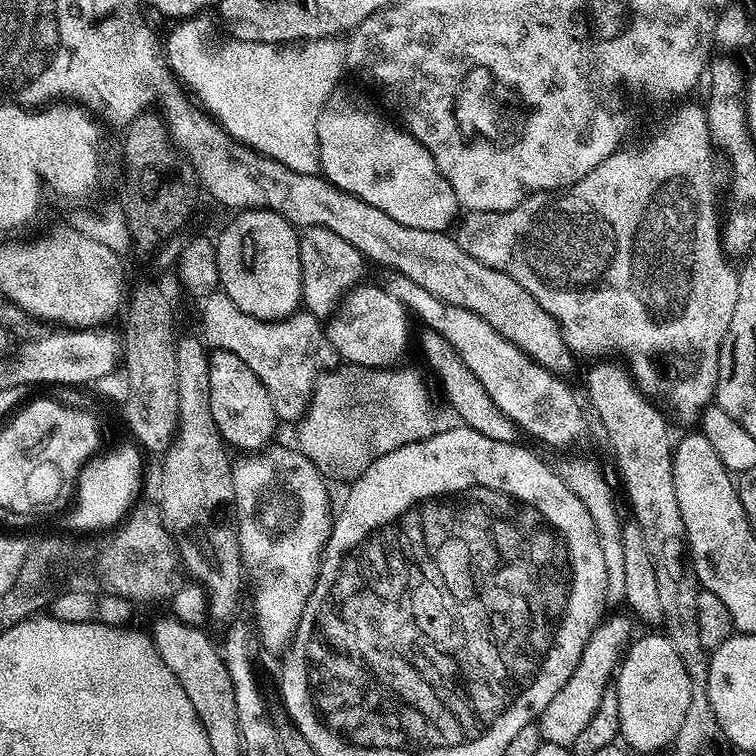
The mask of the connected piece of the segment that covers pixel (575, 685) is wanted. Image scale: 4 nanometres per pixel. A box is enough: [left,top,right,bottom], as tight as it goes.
[538,618,625,748]

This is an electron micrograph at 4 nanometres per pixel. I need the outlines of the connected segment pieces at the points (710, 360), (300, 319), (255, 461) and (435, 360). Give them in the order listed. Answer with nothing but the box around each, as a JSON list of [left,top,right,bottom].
[[454,104,740,424],[200,290,322,422],[232,446,334,653],[420,328,520,443]]

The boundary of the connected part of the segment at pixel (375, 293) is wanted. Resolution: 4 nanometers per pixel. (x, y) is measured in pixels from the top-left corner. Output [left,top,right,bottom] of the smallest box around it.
[326,282,409,369]

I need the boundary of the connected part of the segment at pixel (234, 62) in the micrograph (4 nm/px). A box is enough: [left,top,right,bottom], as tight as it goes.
[166,18,348,164]

